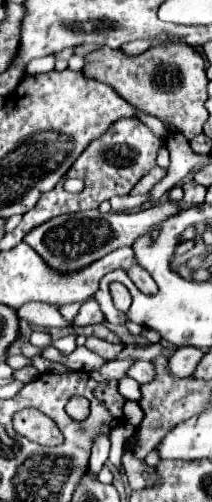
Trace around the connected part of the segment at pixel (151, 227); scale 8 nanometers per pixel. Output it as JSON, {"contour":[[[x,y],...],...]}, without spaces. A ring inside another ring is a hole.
{"contour":[[[157,202],[141,212],[121,212],[121,214],[117,214],[117,212],[101,214],[99,210],[85,210],[85,212],[57,216],[53,220],[33,228],[33,232],[29,232],[25,236],[25,242],[53,270],[63,272],[63,274],[77,272],[121,246],[133,246],[133,242],[145,234],[157,238],[159,224],[171,216],[175,216],[175,202]]]}

